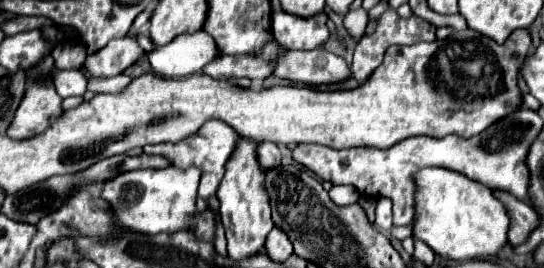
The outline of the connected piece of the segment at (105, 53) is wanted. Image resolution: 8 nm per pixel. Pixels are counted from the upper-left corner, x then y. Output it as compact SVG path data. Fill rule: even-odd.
M126 34L124 38L110 40L102 50L90 54L86 58L86 68L92 78L110 78L122 74L128 66L136 64L144 56L144 50L138 46L134 34Z

